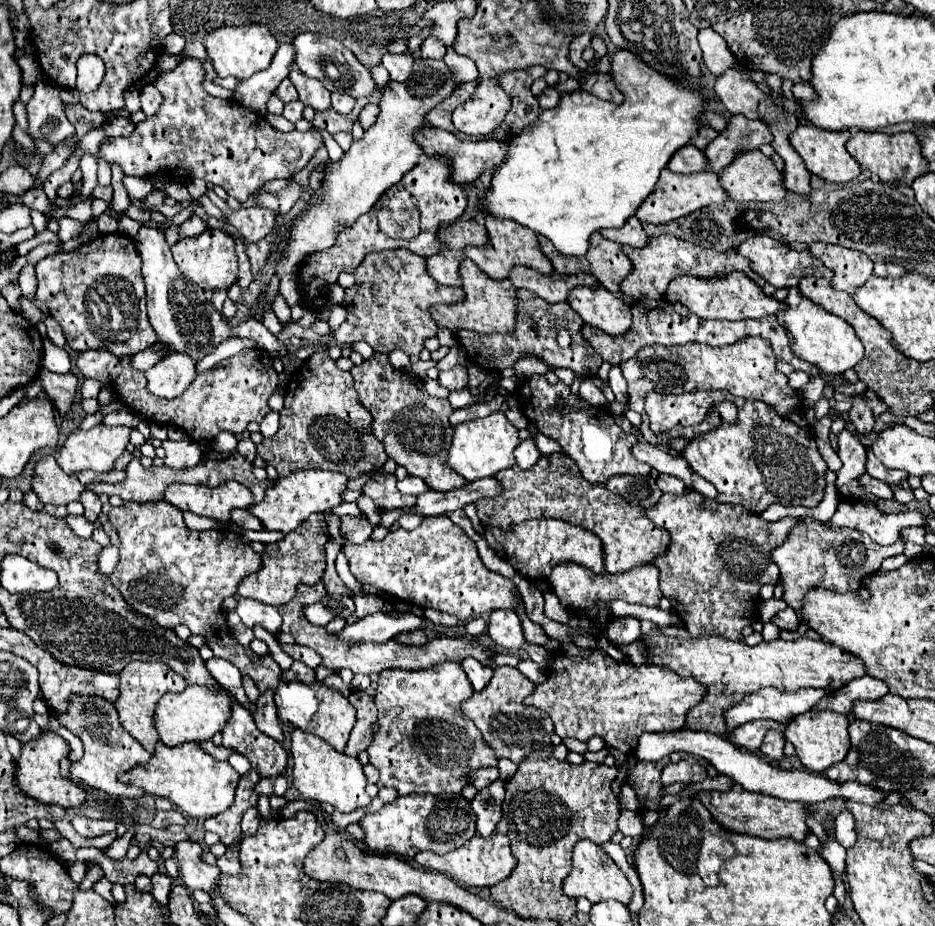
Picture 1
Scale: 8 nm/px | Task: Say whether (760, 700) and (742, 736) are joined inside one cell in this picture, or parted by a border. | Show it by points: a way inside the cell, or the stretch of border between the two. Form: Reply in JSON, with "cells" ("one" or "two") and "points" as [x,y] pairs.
{"cells":"two","points":[[729,732],[733,732],[738,726],[741,726],[746,722],[756,721],[759,719],[776,721],[780,724],[786,725]]}

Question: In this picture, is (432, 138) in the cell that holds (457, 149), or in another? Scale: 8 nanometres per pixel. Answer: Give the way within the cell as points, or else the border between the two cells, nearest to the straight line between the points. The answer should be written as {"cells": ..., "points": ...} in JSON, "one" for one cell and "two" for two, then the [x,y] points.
{"cells":"one","points":[[445,140]]}

